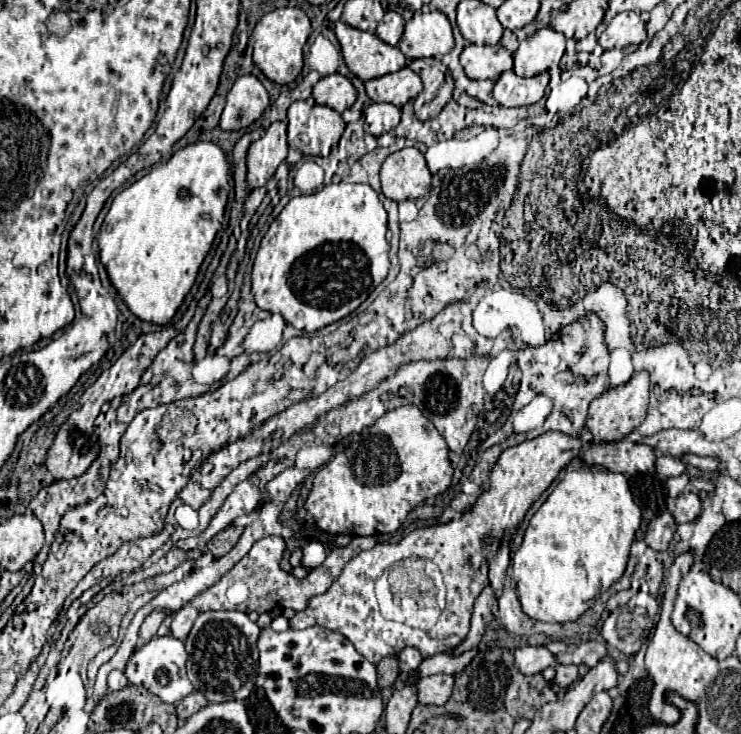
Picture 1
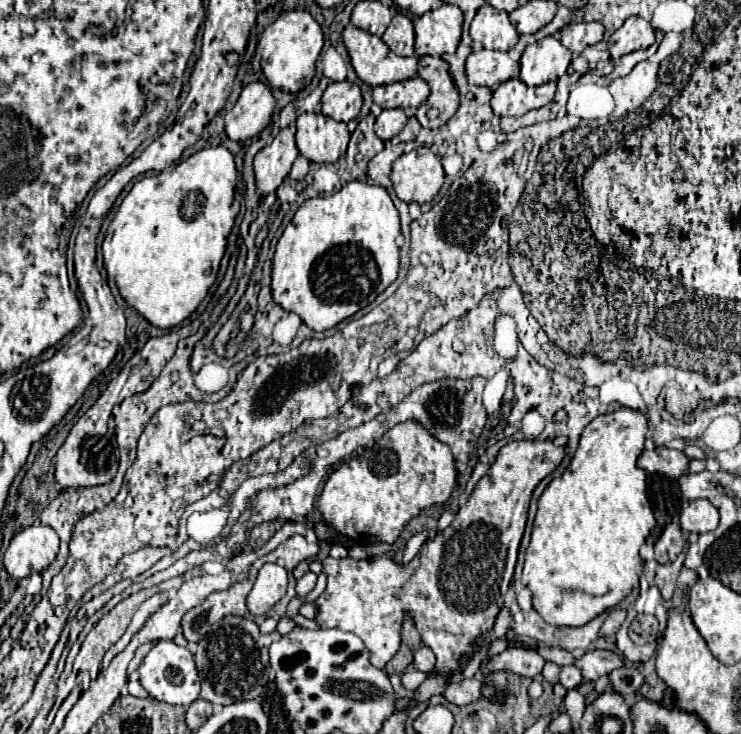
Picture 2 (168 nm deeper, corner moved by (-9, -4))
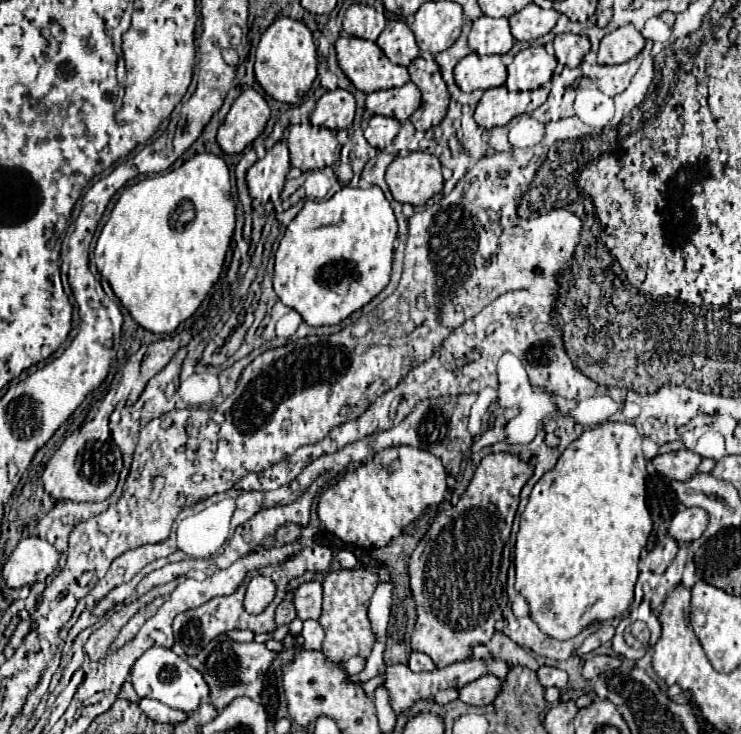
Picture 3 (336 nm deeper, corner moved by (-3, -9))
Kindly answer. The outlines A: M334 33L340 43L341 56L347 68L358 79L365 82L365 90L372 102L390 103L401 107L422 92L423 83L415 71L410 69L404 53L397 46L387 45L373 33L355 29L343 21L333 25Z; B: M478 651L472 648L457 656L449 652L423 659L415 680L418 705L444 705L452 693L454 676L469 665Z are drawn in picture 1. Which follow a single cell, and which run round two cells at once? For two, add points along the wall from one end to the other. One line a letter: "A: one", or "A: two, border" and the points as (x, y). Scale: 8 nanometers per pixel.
A: two, border (407, 64), (393, 72), (387, 72), (364, 81)
B: two, border (453, 676), (448, 673), (434, 673), (417, 677)

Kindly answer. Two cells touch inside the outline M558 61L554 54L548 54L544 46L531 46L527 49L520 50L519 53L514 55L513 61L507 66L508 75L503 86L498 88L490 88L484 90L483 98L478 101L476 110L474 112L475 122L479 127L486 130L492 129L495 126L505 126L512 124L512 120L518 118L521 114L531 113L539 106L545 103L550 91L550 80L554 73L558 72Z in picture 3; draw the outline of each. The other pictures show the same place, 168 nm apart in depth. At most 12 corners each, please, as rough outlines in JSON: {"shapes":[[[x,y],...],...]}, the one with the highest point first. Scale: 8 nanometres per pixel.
{"shapes":[[[531,46],[514,55],[504,86],[511,92],[549,85],[554,54]],[[550,86],[484,90],[474,112],[486,130],[545,103]]]}

